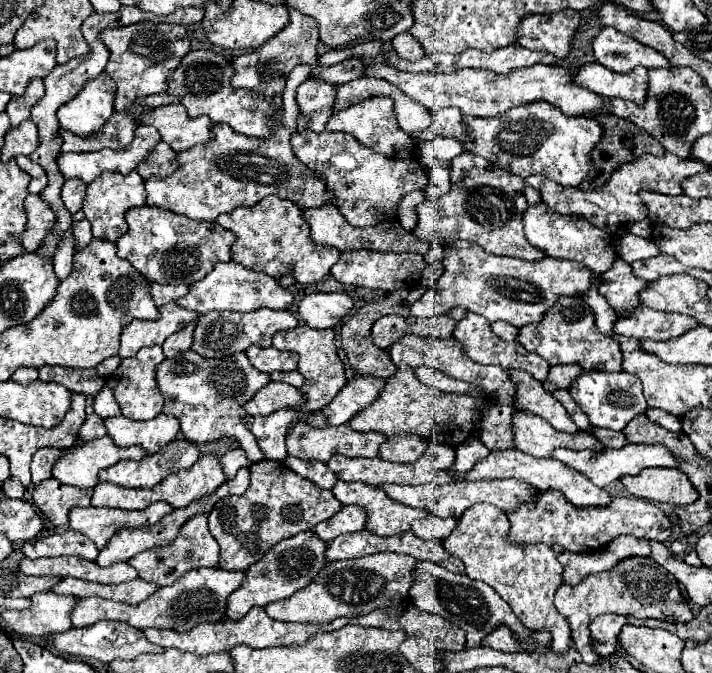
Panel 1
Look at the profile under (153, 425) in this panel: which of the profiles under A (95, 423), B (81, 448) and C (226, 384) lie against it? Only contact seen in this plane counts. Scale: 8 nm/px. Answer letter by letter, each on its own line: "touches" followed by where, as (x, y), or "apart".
A: touches (105, 426)
B: touches (128, 445)
C: touches (176, 418)

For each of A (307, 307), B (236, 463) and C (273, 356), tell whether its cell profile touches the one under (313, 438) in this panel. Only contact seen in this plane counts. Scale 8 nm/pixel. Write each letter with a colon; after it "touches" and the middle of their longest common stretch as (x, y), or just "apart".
A: apart
B: apart
C: apart

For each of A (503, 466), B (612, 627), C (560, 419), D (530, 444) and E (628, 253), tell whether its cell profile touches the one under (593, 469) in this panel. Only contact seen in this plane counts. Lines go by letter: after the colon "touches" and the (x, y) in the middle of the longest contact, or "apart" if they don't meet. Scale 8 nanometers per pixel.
A: touches (578, 471)
B: apart
C: apart
D: touches (575, 449)
E: apart

